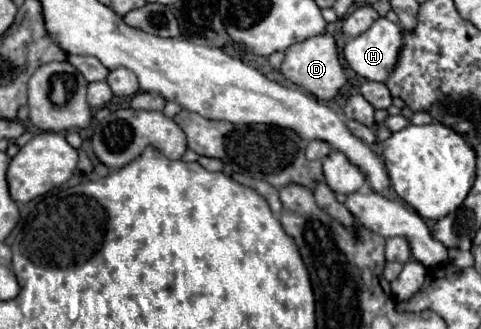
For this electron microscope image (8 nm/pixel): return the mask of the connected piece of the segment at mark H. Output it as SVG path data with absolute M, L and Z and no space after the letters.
M380 17L368 31L352 37L344 45L344 59L360 77L384 83L396 65L400 47L400 27L386 17Z

